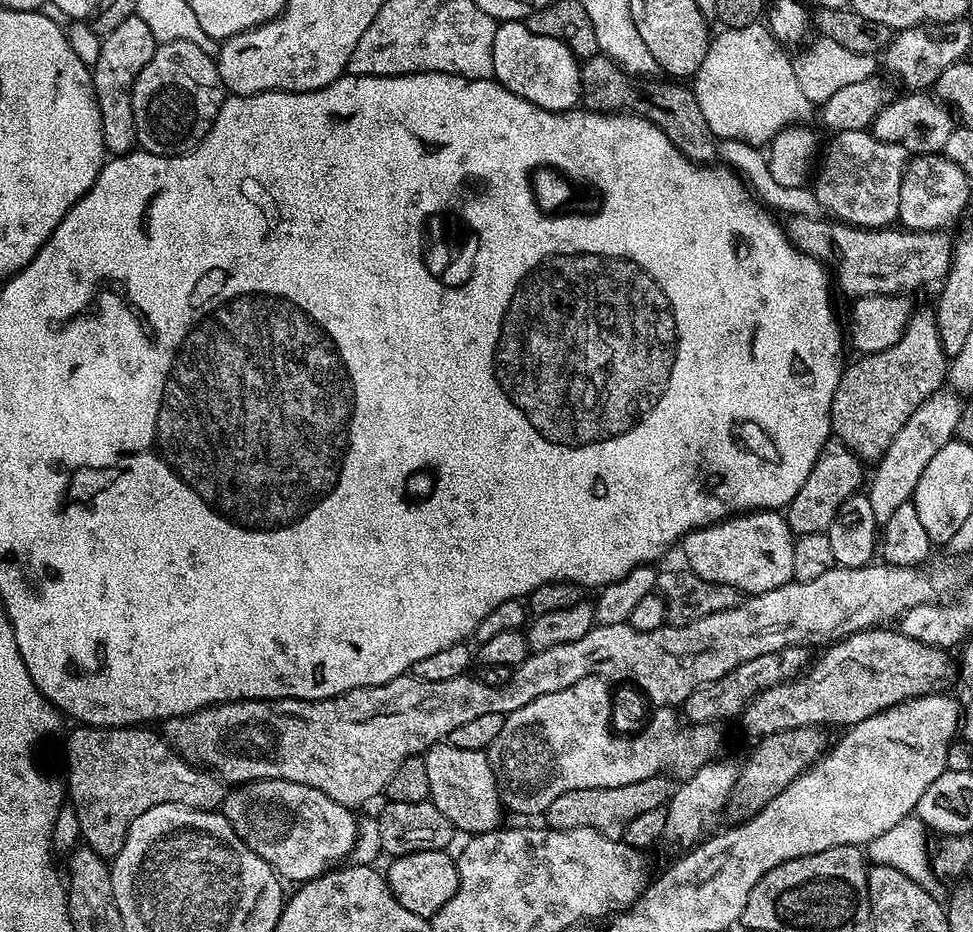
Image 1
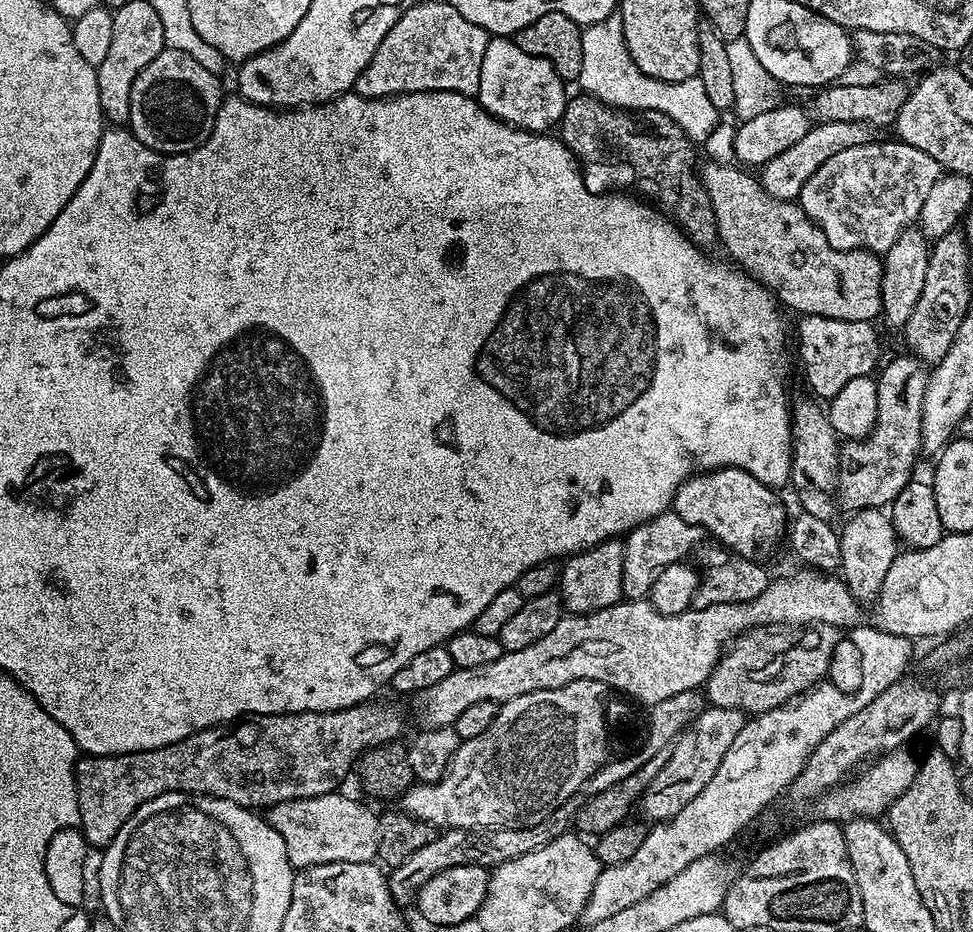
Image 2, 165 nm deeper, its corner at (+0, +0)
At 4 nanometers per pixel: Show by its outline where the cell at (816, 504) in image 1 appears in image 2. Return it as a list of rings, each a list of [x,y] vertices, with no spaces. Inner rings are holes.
[[[911,354],[896,356],[888,365],[885,363],[875,377],[878,390],[878,414],[876,424],[867,436],[856,440],[848,440],[839,445],[840,466],[837,474],[835,495],[841,509],[863,510],[865,508],[887,509],[898,494],[902,494],[902,486],[913,479],[916,459],[922,456],[922,402],[926,398],[926,390],[930,372],[917,357]]]

